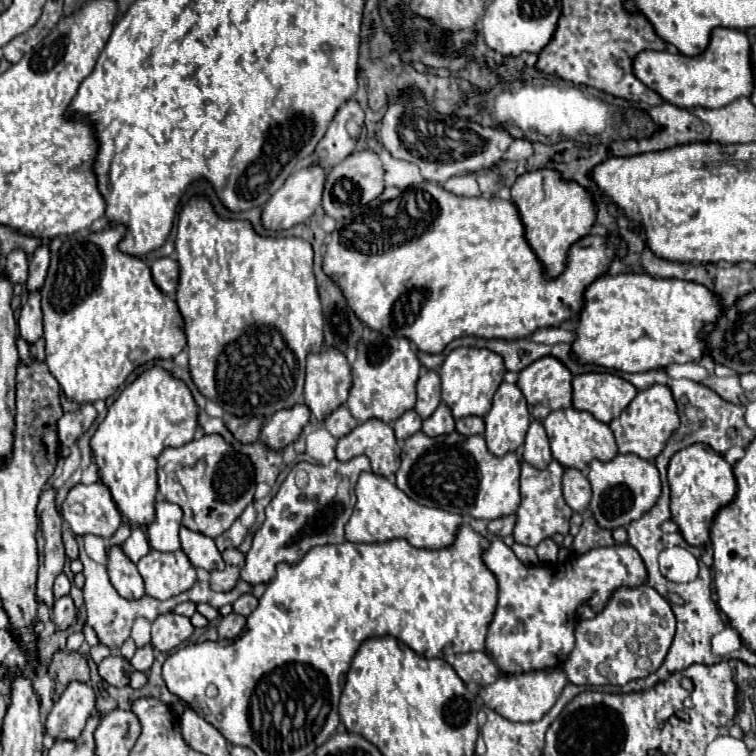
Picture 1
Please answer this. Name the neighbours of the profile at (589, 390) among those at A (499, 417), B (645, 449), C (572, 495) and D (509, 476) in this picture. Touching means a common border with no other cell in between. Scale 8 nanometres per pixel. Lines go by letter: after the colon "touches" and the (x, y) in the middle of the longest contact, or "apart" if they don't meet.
A: apart
B: touches (623, 409)
C: apart
D: apart

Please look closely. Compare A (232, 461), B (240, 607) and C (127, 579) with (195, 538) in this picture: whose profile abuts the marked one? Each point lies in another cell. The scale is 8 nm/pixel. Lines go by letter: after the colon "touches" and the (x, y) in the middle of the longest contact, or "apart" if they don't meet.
A: touches (198, 531)
B: apart
C: apart

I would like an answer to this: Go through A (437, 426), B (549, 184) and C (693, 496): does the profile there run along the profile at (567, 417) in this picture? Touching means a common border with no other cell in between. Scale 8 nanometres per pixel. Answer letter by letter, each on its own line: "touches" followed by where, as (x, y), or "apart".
A: apart
B: apart
C: apart

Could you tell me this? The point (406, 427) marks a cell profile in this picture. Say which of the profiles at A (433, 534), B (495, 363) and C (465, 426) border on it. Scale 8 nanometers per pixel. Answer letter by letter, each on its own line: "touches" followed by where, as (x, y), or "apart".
A: apart
B: apart
C: apart

